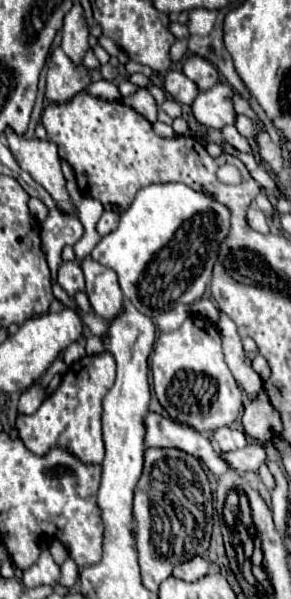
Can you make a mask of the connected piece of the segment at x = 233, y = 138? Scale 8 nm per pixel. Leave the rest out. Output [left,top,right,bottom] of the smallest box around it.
[221,126,253,152]

